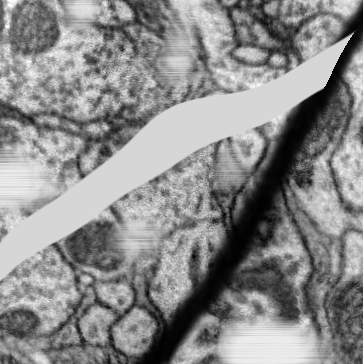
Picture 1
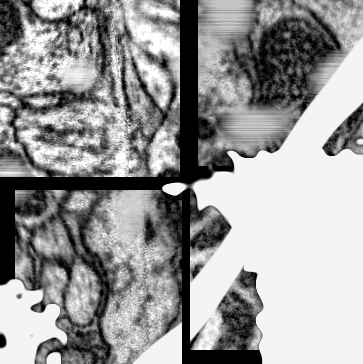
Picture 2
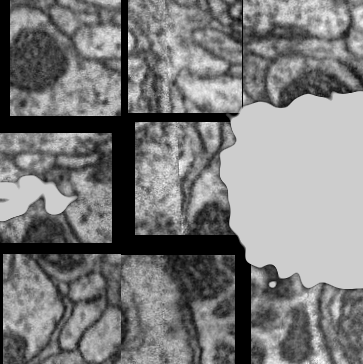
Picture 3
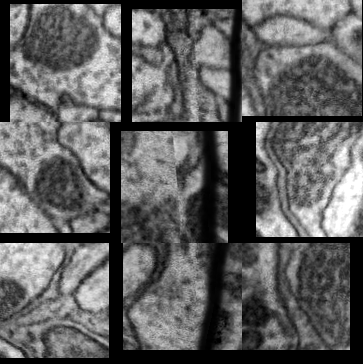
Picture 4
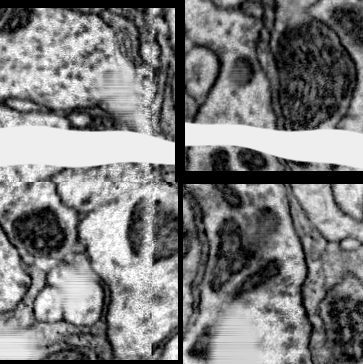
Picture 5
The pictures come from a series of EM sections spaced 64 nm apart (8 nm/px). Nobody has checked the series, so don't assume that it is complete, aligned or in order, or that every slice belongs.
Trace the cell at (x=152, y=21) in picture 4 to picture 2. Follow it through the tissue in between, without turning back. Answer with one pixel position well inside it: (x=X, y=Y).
(x=62, y=1)

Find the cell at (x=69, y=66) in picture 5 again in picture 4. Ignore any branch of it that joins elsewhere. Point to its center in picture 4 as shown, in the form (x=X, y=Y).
(x=67, y=51)

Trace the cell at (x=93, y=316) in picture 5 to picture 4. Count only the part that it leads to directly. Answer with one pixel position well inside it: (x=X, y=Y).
(x=131, y=272)

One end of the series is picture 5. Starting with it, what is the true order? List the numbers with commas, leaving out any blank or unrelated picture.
5, 1, 2, 3, 4

